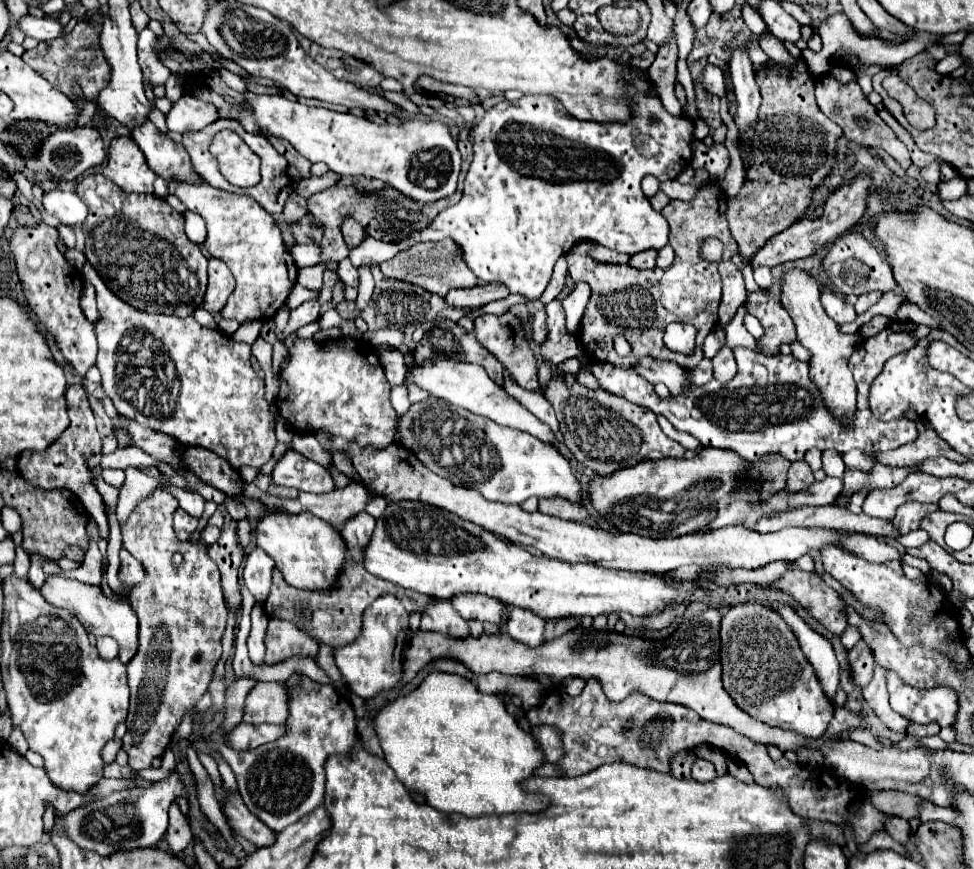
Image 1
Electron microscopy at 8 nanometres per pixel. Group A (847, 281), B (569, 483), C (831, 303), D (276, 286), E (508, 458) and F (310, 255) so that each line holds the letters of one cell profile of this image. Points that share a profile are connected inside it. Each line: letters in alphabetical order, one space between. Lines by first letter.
A
B E
C
D
F

